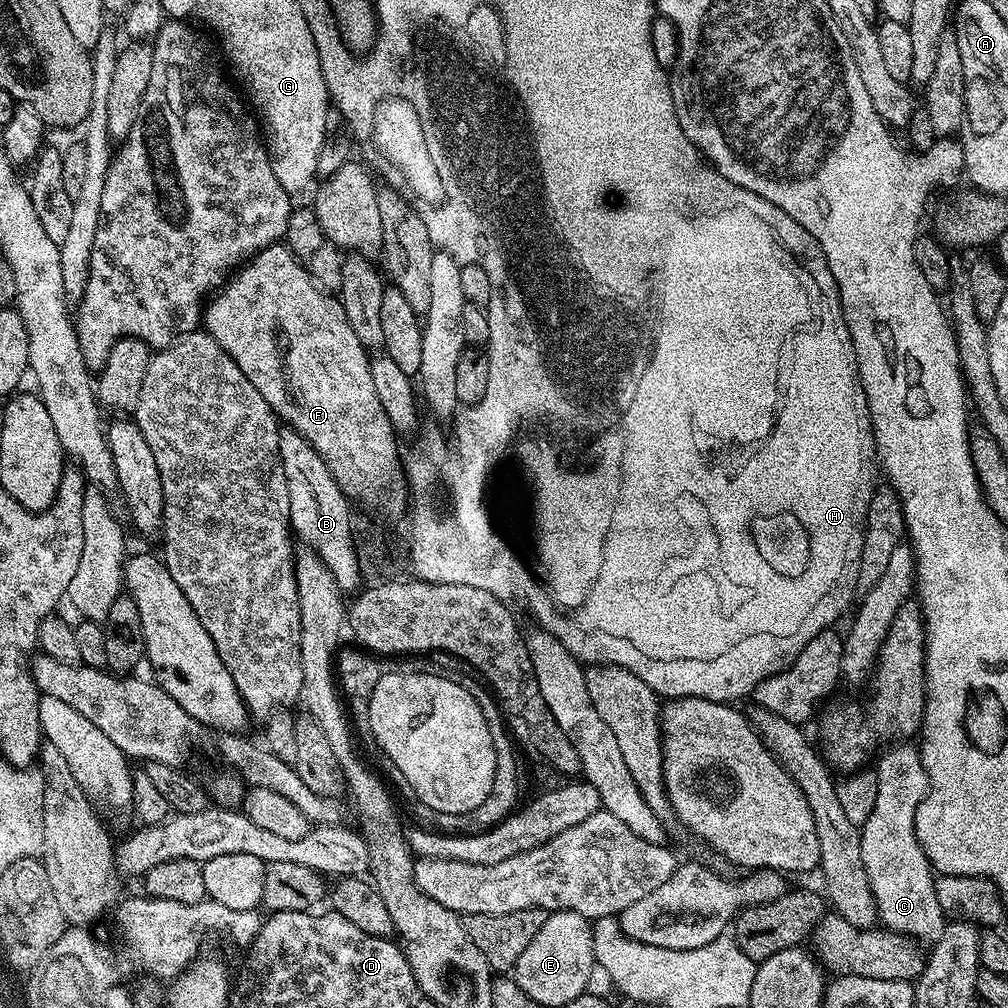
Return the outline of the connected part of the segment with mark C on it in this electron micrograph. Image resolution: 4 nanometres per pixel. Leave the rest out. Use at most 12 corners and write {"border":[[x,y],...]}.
{"border":[[920,749],[874,765],[862,866],[887,931],[942,938],[934,869],[914,830]]}

